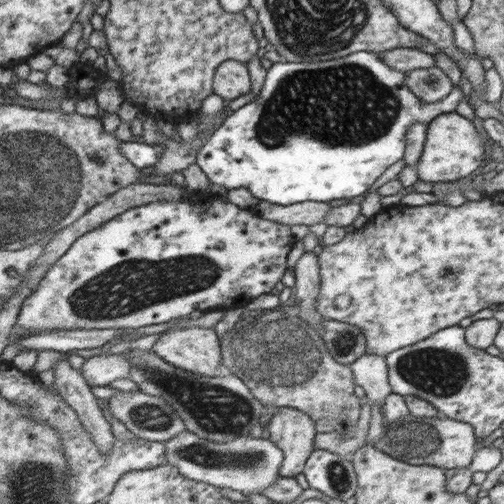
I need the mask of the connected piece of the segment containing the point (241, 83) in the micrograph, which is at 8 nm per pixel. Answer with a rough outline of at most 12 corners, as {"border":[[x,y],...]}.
{"border":[[246,63],[217,68],[214,94],[231,102],[251,90]]}

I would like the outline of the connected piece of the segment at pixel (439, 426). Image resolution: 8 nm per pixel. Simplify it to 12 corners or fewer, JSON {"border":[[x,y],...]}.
{"border":[[450,417],[386,421],[380,452],[408,464],[469,467],[478,436]]}

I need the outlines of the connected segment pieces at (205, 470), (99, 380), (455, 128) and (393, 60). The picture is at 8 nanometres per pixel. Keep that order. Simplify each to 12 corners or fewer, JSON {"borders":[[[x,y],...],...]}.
{"borders":[[[188,430],[165,464],[192,480],[262,494],[283,452],[255,436],[212,442]],[[120,354],[86,359],[82,373],[94,386],[128,378],[130,363]],[[457,112],[429,122],[422,182],[480,168],[484,135]],[[420,48],[380,51],[380,60],[397,72],[435,67]]]}

